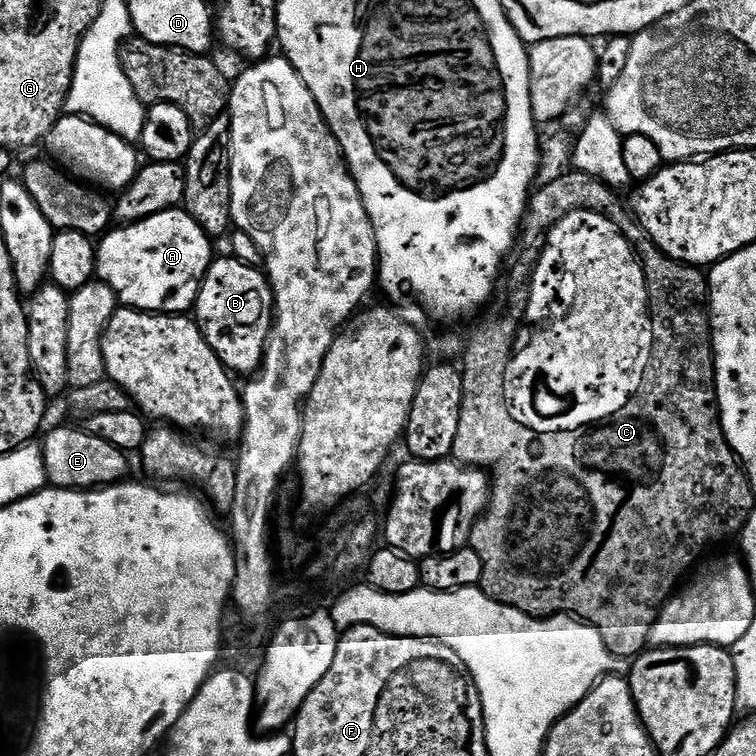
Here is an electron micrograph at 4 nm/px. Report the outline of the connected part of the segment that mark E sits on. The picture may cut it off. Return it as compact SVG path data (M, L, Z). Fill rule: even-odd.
M56 428L42 440L47 483L54 488L69 490L99 490L121 483L127 477L124 475L128 472L129 457L110 446L110 442L102 442L102 438L94 438L89 432L76 428Z

